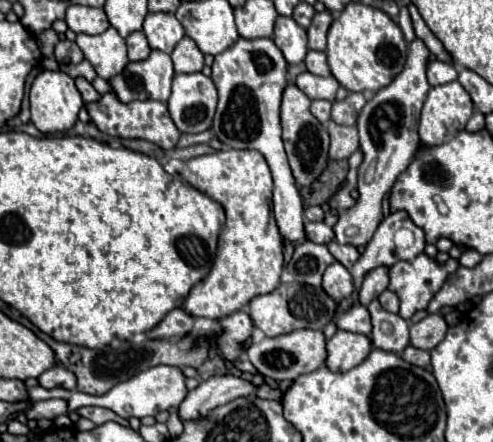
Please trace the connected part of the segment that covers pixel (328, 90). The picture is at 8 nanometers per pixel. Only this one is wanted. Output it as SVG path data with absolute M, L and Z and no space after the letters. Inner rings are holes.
M302 72L298 78L296 78L296 86L310 98L310 100L316 100L316 98L322 98L322 100L330 100L334 102L334 96L336 96L336 90L340 88L340 84L336 82L336 78L328 76L316 76L316 74L310 74L310 72Z

